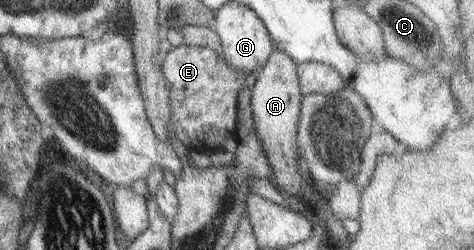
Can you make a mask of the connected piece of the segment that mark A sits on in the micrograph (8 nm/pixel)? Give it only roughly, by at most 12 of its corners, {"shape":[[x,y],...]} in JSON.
{"shape":[[274,46],[251,90],[278,188],[302,199],[298,62]]}

